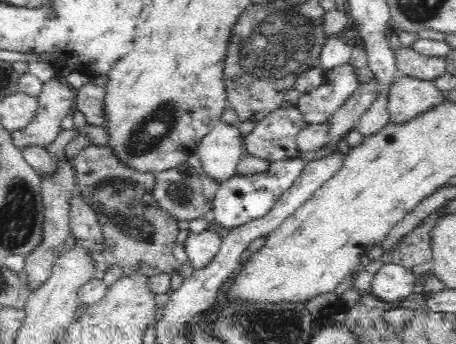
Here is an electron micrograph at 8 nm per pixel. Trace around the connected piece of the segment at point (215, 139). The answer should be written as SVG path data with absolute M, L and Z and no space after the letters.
M217 123L212 131L205 134L197 144L195 153L200 157L202 168L218 182L224 182L227 178L237 173L240 159L246 154L244 150L244 134L238 128L238 124Z

